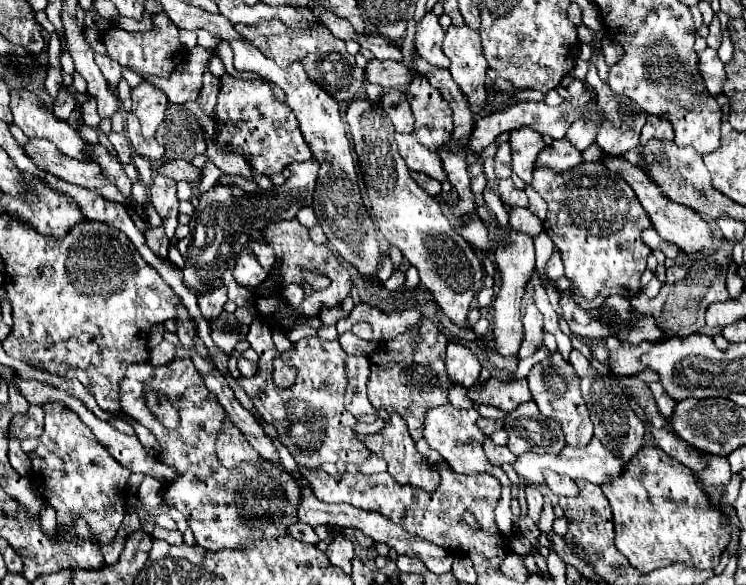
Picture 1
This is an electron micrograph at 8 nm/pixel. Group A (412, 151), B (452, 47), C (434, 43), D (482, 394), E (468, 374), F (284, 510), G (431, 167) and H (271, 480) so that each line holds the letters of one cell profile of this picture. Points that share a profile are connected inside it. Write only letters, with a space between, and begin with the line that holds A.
A G
B
C
D
E
F H

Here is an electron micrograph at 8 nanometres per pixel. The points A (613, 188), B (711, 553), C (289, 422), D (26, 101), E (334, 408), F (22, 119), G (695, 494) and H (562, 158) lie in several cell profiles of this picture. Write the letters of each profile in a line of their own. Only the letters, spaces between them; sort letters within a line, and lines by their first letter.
A
B G
C E
D F
H

